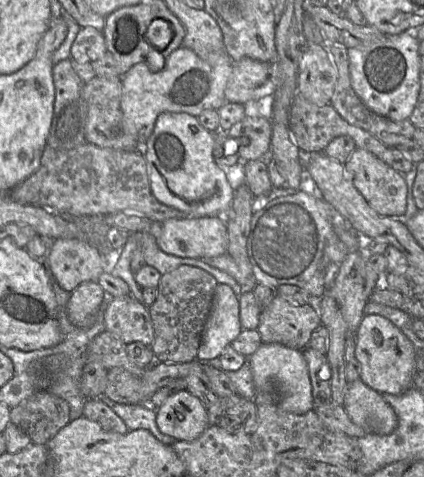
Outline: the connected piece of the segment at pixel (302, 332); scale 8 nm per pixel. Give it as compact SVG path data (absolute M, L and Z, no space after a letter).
M275 293L261 312L257 331L262 343L279 343L303 350L311 334L321 325L316 302L300 306Z

